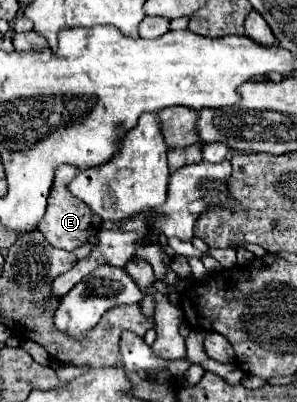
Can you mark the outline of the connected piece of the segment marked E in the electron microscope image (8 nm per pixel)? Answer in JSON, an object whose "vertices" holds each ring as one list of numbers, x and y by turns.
{"vertices":[[58,166,54,170,54,184,48,196,48,206,46,206,46,214,42,218,42,222,38,224,38,230,44,234,46,242,50,242,56,248,62,250,74,250,78,246,82,246,84,242,88,242,88,238,92,234,98,234,100,226,102,226,102,218,98,218,96,214,92,214,88,210,88,206,84,206,84,202,80,202,78,198,72,198,72,194,68,194,66,184,78,174,78,170,74,166]]}

